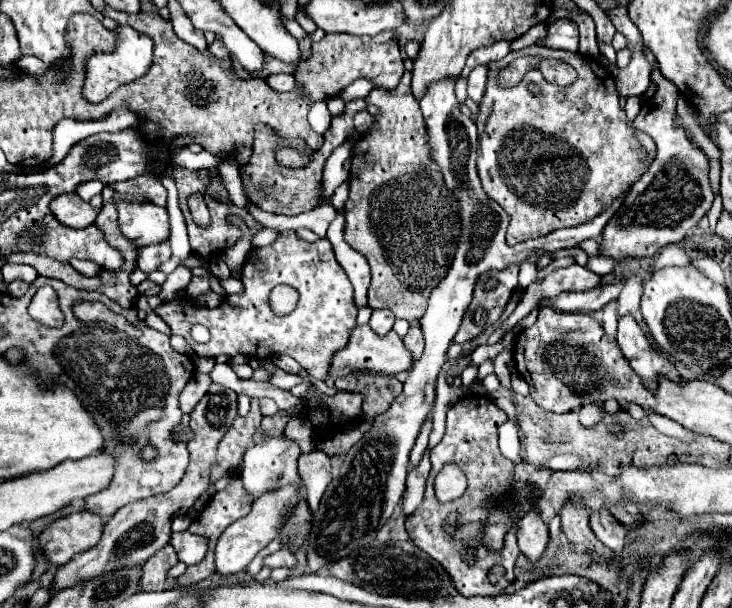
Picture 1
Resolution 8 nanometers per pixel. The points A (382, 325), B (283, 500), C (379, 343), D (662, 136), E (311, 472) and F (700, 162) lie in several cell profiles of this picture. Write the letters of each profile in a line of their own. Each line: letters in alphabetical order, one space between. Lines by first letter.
A
B
C
D F
E

